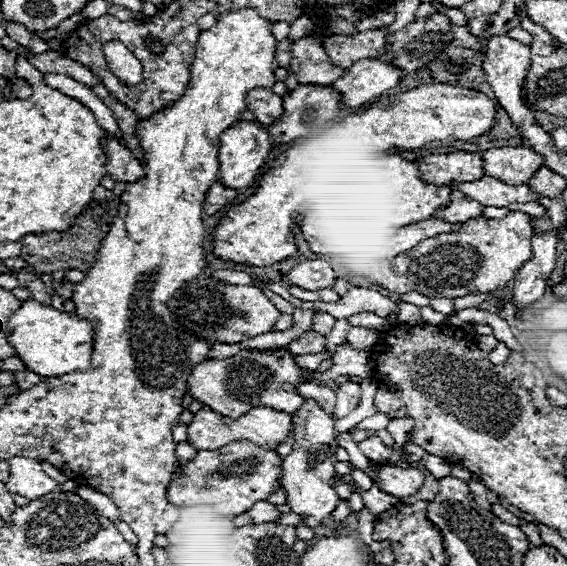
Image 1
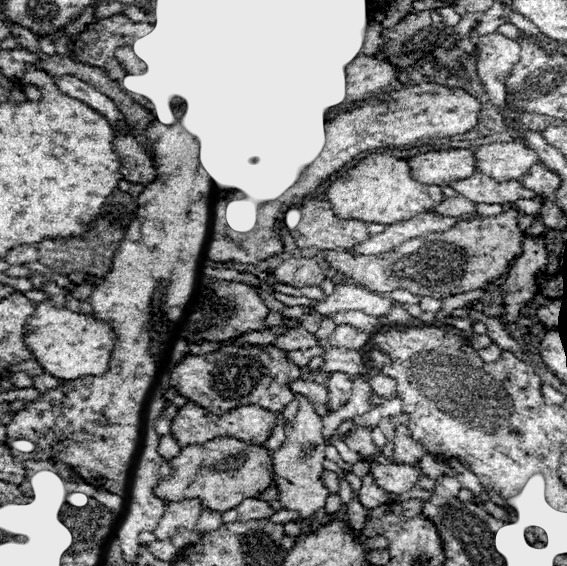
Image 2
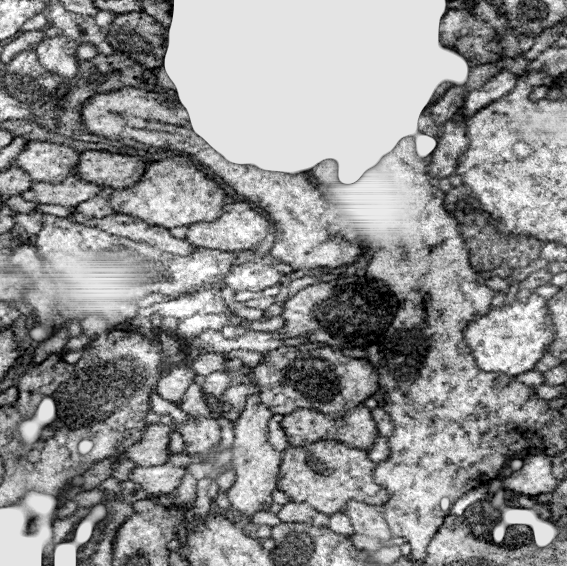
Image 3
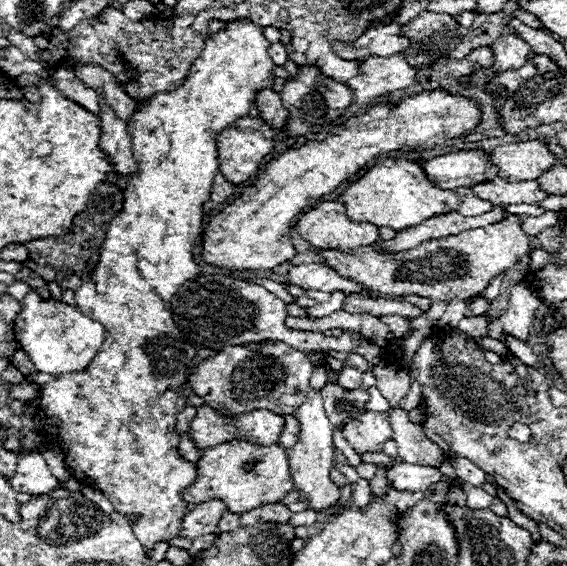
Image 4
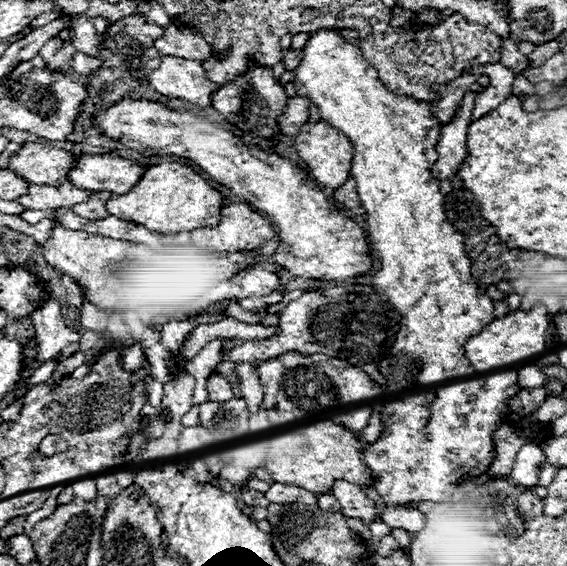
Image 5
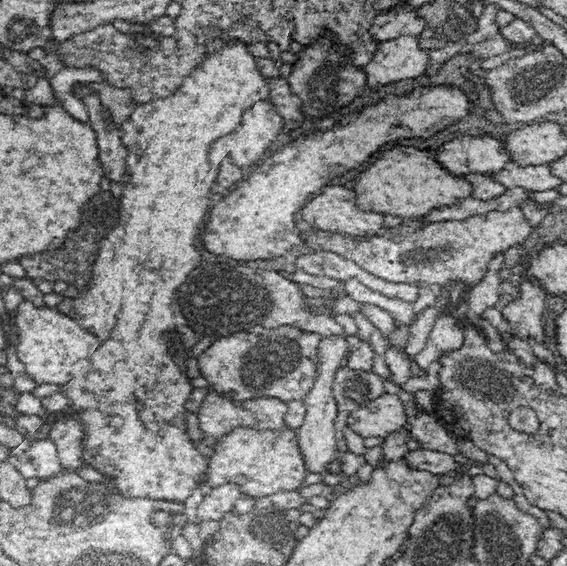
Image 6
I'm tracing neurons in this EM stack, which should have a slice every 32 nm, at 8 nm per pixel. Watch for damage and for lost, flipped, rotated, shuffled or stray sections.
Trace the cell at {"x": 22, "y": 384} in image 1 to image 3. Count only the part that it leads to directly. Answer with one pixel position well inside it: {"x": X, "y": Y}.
{"x": 533, "y": 378}

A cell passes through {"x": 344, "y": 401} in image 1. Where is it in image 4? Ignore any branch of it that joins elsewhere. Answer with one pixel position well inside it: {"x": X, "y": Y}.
{"x": 350, "y": 379}

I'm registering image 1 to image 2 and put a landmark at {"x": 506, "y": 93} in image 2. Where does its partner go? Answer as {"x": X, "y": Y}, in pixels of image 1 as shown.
{"x": 516, "y": 96}

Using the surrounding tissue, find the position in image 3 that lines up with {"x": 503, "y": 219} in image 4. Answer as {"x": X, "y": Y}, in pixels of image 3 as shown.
{"x": 63, "y": 219}

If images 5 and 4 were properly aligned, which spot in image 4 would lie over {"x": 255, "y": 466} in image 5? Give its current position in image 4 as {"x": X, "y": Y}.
{"x": 304, "y": 486}

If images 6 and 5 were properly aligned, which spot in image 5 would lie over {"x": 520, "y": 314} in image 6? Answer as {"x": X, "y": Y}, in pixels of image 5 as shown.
{"x": 57, "y": 340}

